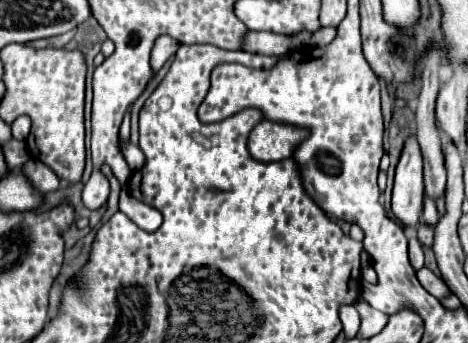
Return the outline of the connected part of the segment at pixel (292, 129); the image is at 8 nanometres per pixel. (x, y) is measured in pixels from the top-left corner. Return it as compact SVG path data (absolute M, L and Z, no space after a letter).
M258 122L248 136L248 152L258 162L280 162L290 158L294 148L308 136L296 126L280 126L276 122Z

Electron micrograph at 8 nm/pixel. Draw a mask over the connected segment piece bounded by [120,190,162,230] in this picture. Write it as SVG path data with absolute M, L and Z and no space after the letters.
M126 190L120 194L120 212L134 220L142 230L156 230L162 224L162 214L154 206L136 200Z

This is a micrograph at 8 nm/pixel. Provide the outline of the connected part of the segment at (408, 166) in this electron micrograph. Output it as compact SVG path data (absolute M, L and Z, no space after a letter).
M416 136L404 144L396 180L392 190L392 214L402 228L416 228L424 206L424 184L422 184L422 154Z

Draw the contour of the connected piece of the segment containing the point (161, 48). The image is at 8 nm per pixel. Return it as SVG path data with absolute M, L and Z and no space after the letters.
M160 36L156 38L154 42L154 48L152 48L152 76L164 66L164 62L176 54L180 42L176 42L174 38L168 38L168 36Z

